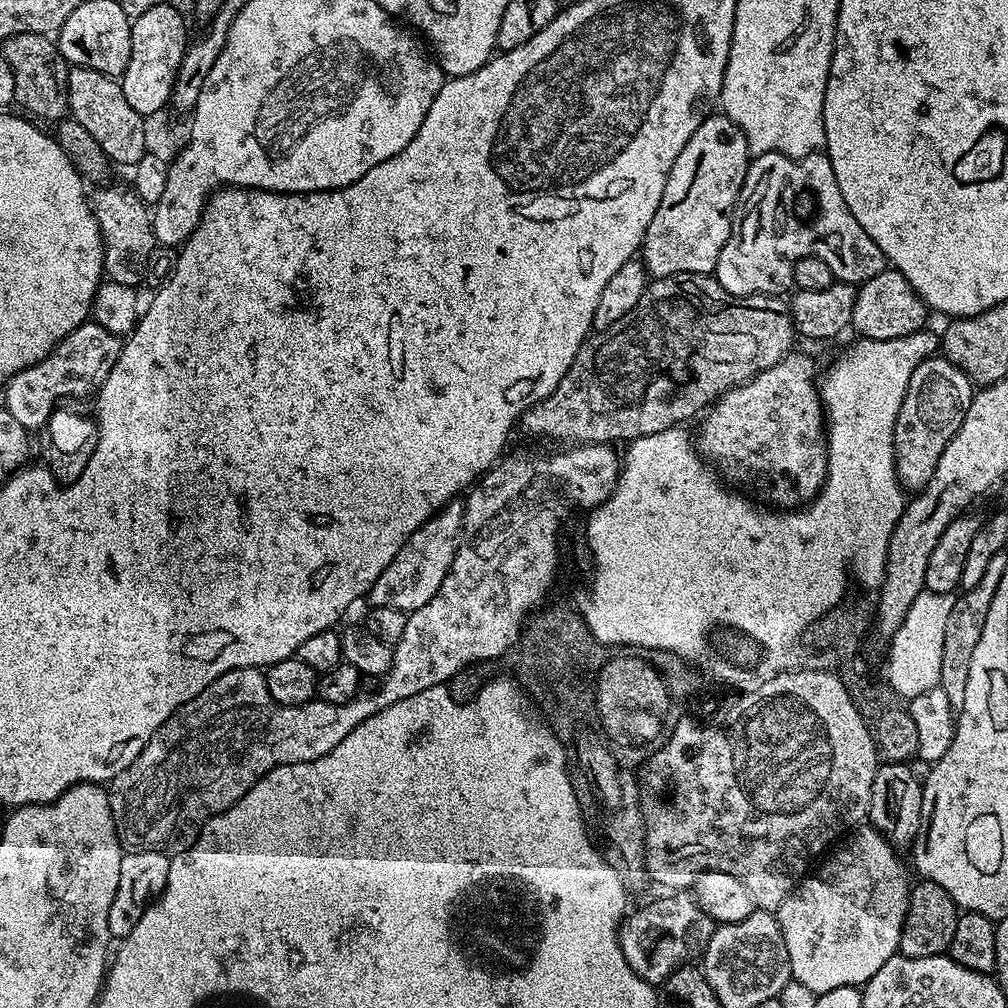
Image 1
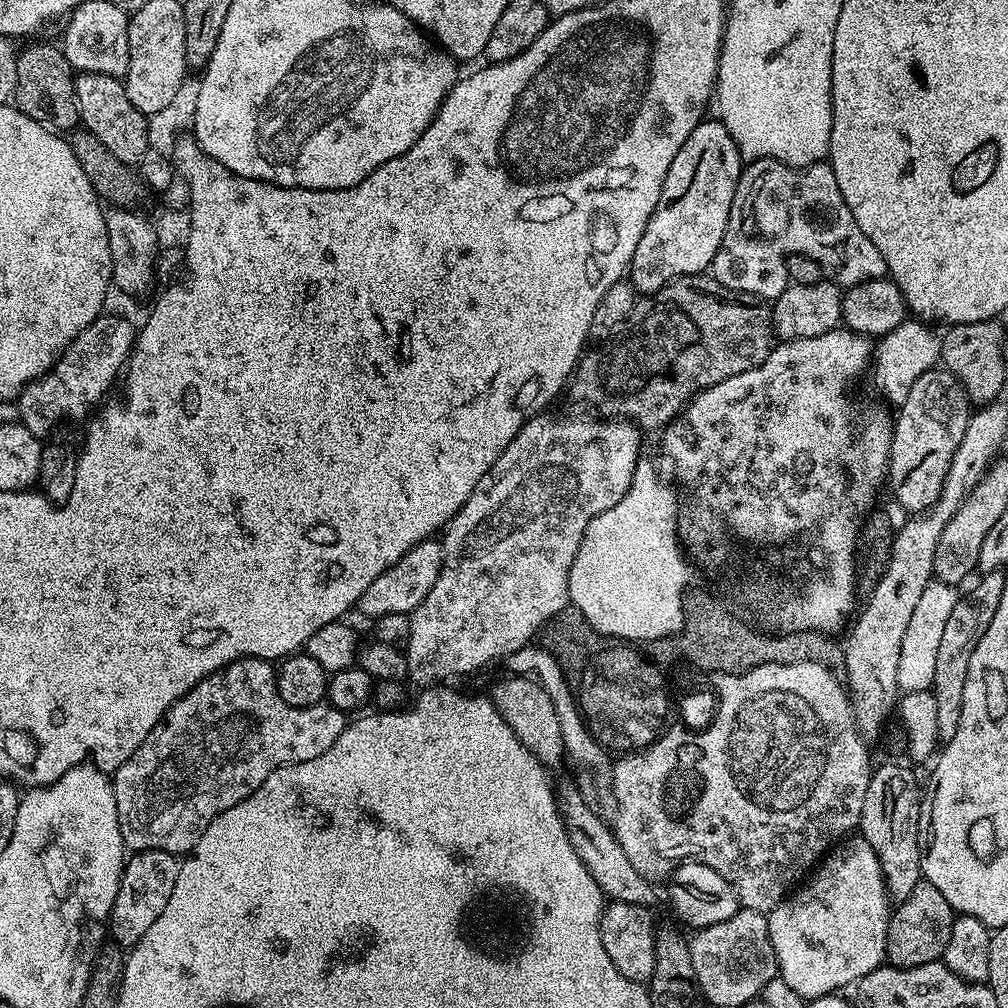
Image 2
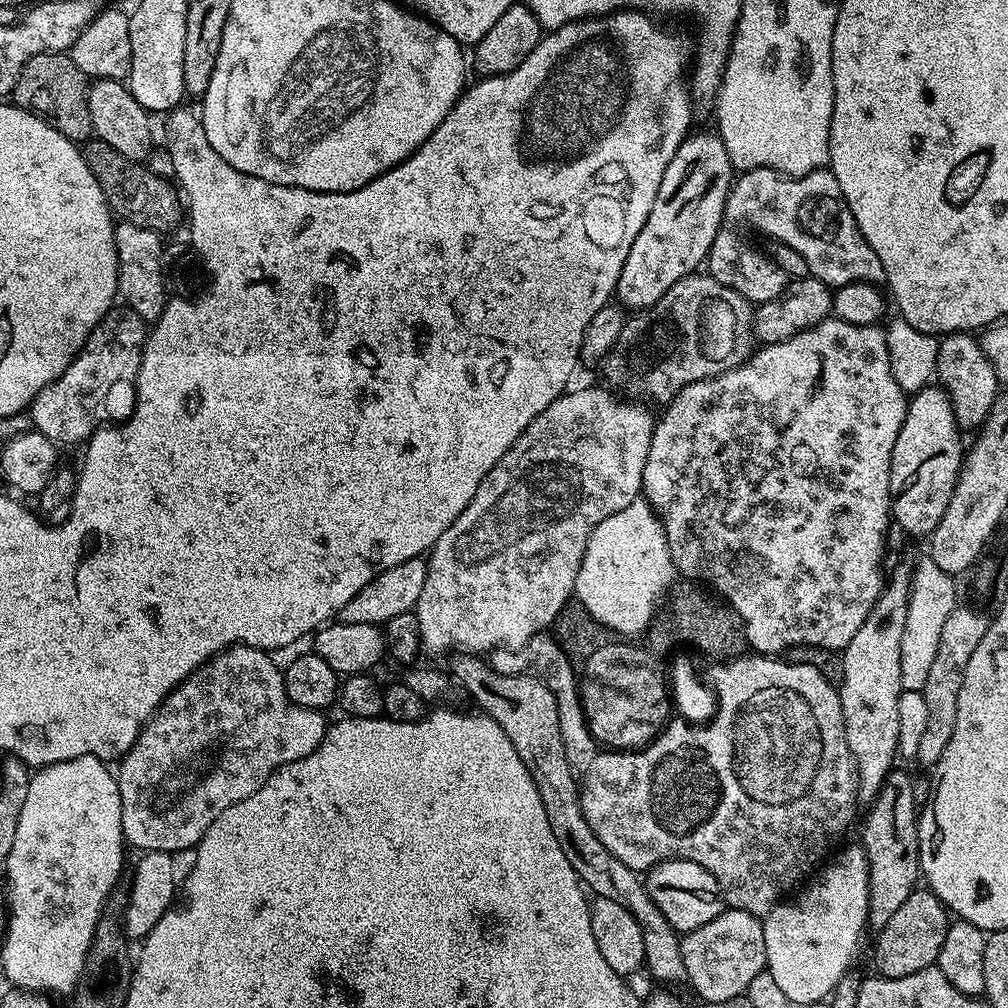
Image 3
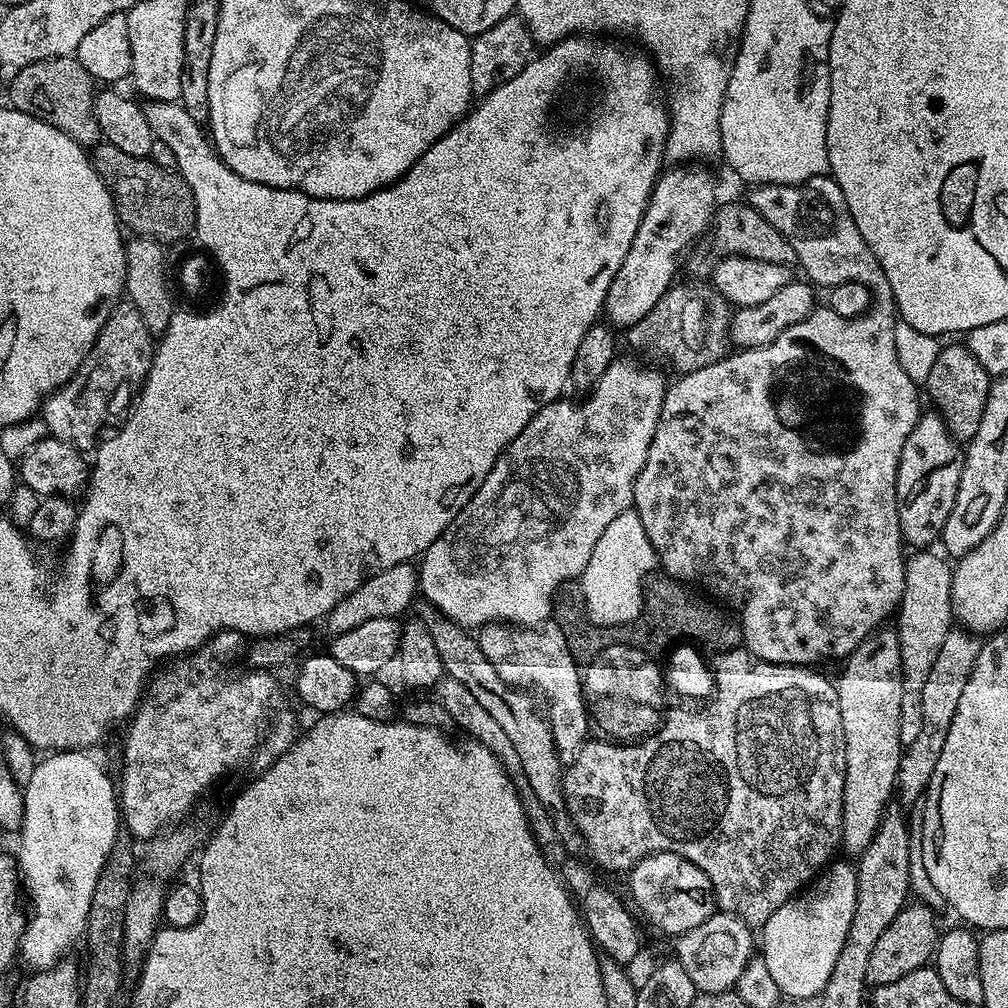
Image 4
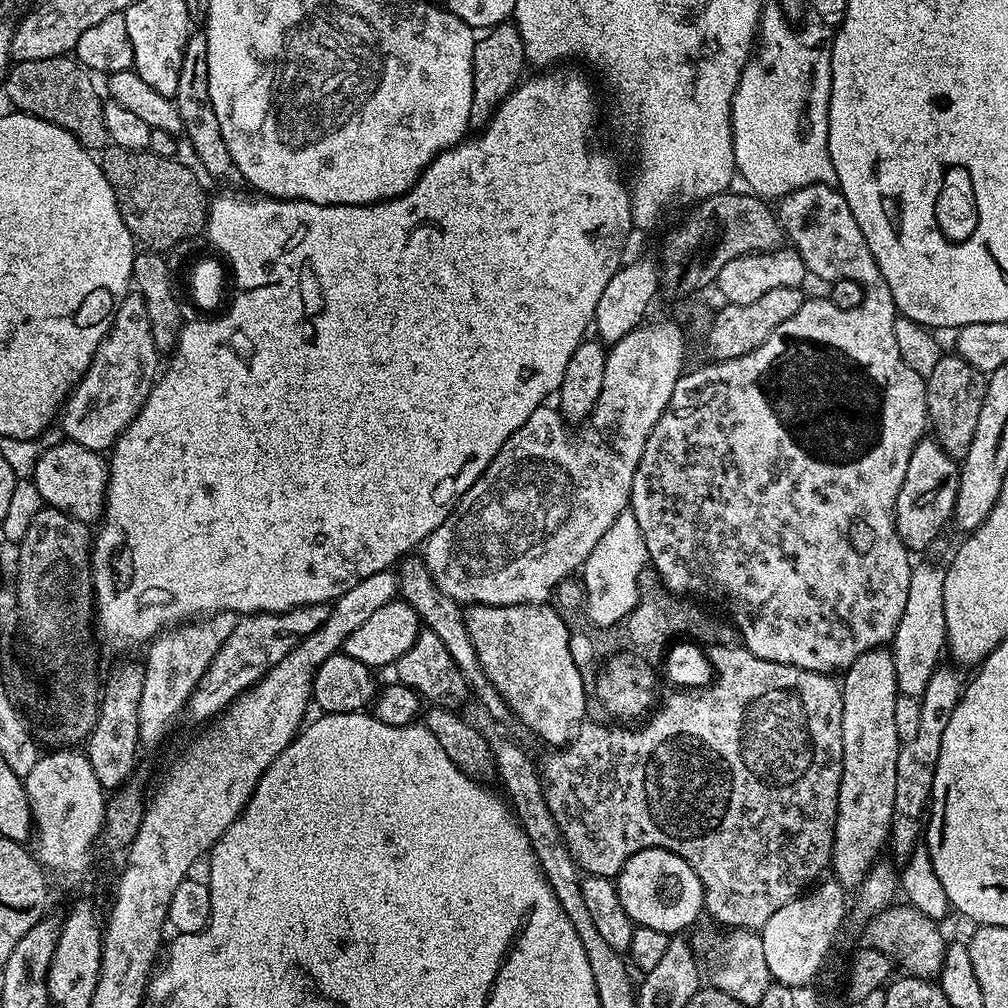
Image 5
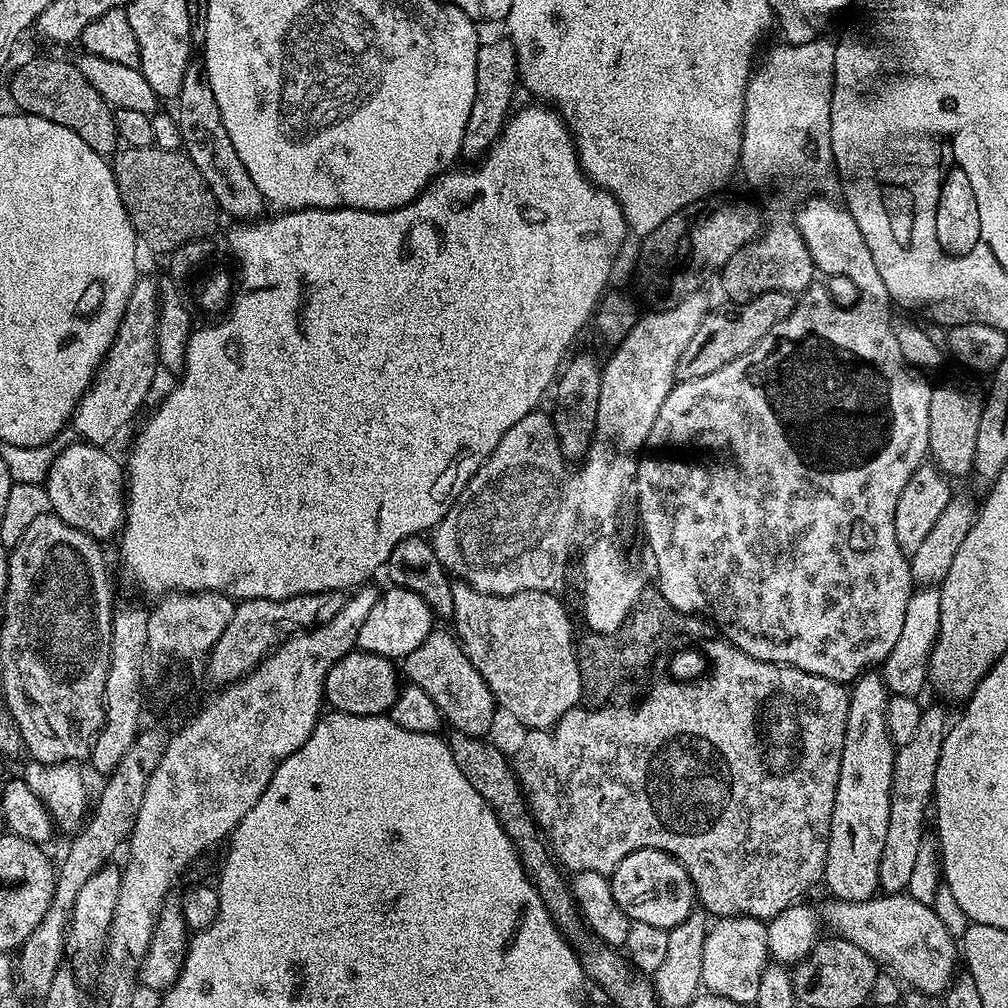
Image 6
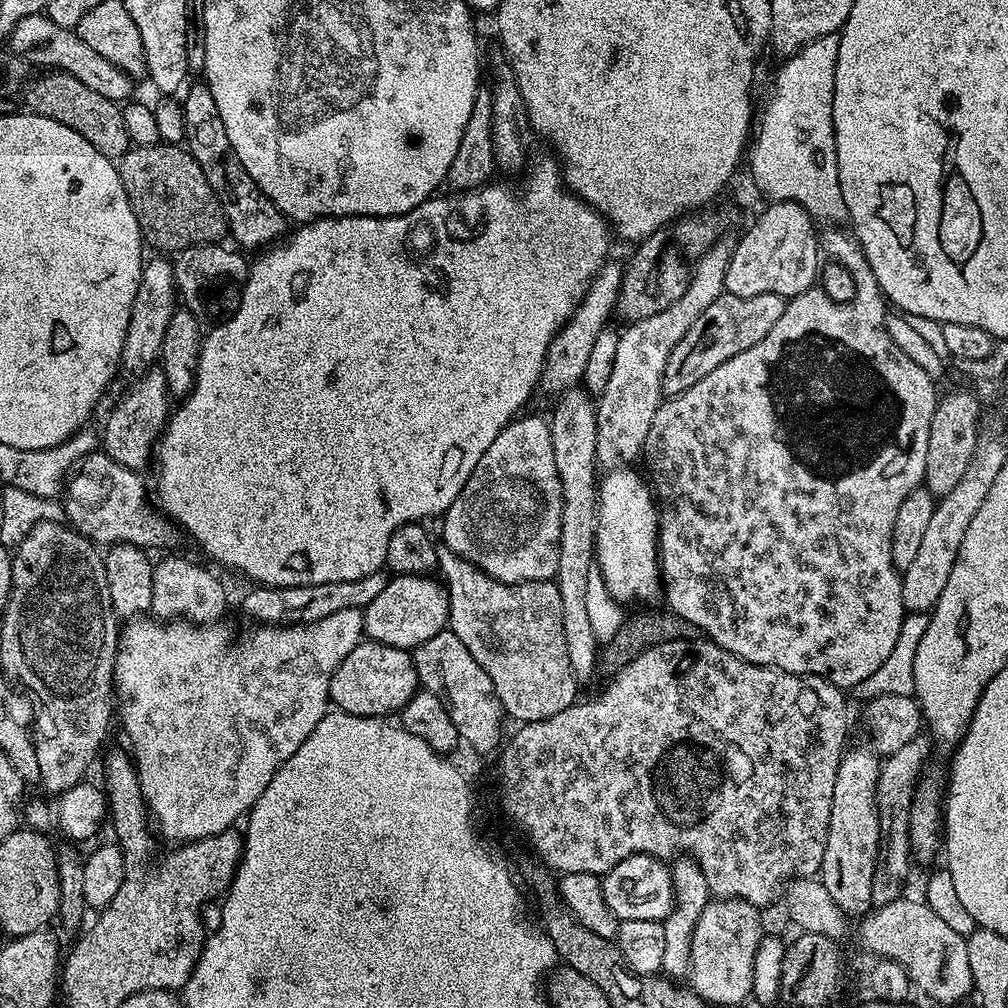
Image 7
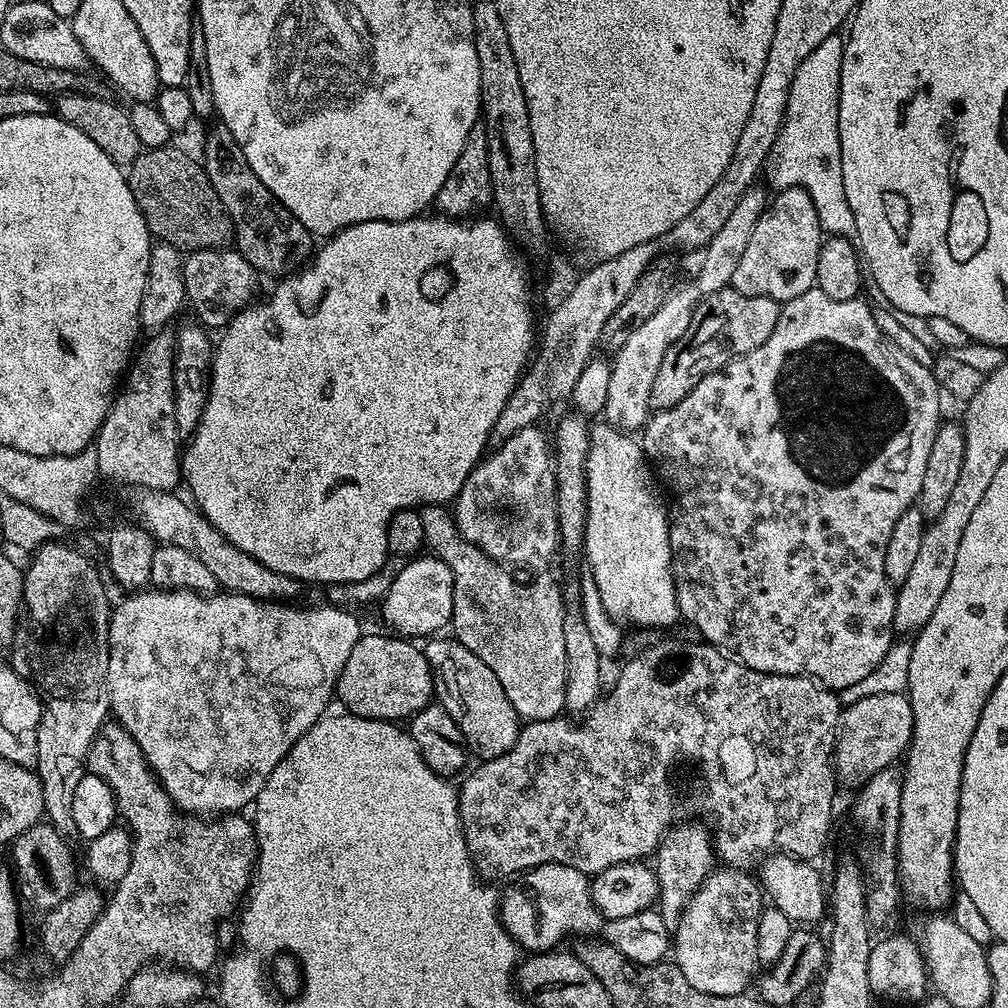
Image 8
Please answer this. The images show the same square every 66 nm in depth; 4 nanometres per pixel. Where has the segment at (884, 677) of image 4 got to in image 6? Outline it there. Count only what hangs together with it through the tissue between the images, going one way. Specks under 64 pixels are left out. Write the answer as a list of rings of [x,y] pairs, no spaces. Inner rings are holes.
[[[869,670],[863,676],[859,676],[851,685],[848,697],[848,713],[846,714],[846,734],[844,735],[844,745],[842,746],[842,766],[838,770],[838,790],[834,794],[834,814],[830,818],[830,838],[828,839],[828,849],[826,850],[826,862],[824,863],[824,875],[822,877],[823,887],[828,887],[831,894],[837,900],[846,902],[862,902],[871,900],[877,895],[876,887],[880,884],[880,872],[884,863],[884,851],[886,850],[886,830],[890,826],[890,786],[892,785],[892,774],[894,772],[894,758],[896,757],[897,745],[892,743],[892,736],[888,732],[886,714],[888,713],[888,701],[890,693],[884,685],[883,675],[879,671]]]

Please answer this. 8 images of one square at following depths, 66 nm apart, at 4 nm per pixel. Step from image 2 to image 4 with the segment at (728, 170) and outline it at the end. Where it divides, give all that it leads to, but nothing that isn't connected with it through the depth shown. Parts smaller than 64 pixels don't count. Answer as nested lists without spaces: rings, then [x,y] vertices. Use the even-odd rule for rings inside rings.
[[[692,162],[687,166],[670,168],[657,179],[656,186],[652,189],[652,197],[648,199],[644,217],[640,220],[638,234],[634,234],[634,242],[630,242],[630,251],[627,252],[626,258],[622,258],[622,266],[618,266],[618,274],[614,274],[614,282],[610,282],[610,290],[604,299],[603,315],[607,323],[620,330],[633,328],[635,324],[642,322],[642,318],[646,318],[646,314],[650,314],[650,310],[654,310],[654,306],[658,306],[658,302],[677,279],[676,256],[683,257],[707,233],[712,222],[712,213],[718,207],[716,180],[704,166]]]

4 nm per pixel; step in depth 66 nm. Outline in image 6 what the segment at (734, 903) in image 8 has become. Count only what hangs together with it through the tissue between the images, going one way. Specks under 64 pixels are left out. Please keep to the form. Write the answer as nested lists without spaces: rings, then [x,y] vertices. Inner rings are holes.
[[[722,916],[715,923],[704,938],[700,983],[722,998],[730,998],[742,1006],[755,1005],[762,970],[770,963],[767,923],[752,916]]]

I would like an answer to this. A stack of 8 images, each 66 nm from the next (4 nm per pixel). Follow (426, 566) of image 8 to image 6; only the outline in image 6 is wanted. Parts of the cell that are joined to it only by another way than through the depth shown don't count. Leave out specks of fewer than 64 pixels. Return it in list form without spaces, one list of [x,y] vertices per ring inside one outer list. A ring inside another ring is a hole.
[[[395,586],[385,589],[380,592],[378,602],[374,602],[373,608],[370,609],[362,630],[358,630],[356,648],[361,652],[378,654],[387,660],[400,662],[410,654],[410,650],[418,650],[418,646],[426,642],[426,638],[434,630],[434,613],[422,597],[414,594],[414,590]]]

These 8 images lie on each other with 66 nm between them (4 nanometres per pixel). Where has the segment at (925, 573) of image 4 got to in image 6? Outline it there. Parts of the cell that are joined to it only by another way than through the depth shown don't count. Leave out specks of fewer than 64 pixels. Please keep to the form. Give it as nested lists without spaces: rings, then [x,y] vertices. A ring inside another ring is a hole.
[[[924,586],[913,591],[906,606],[906,622],[902,622],[902,634],[894,642],[894,650],[884,659],[882,675],[884,685],[892,696],[919,697],[919,693],[928,682],[928,656],[940,629],[941,598],[939,591],[932,586]]]

